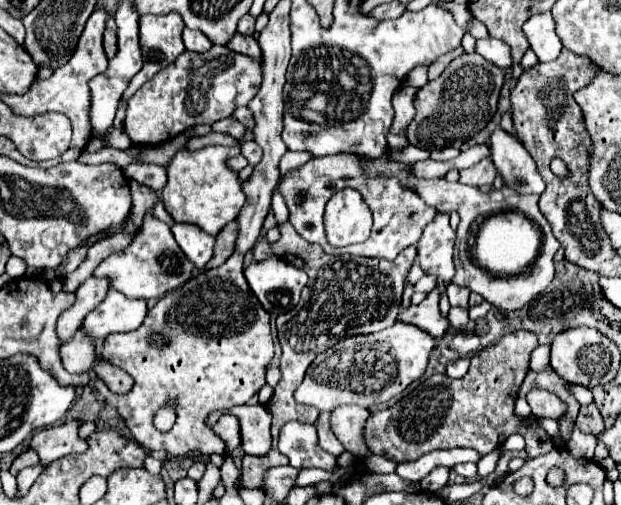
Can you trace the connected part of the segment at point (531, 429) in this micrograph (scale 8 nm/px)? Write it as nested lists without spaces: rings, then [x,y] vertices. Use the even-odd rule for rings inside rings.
[[[517,331],[475,353],[463,379],[449,379],[441,375],[427,377],[399,403],[377,411],[367,419],[363,427],[367,449],[397,463],[419,459],[433,449],[451,447],[469,447],[479,455],[487,455],[501,447],[509,435],[519,433],[525,439],[525,451],[529,457],[549,453],[555,447],[551,437],[537,425],[525,425],[525,417],[515,415],[515,399],[529,371],[531,351],[537,345],[535,333]]]

